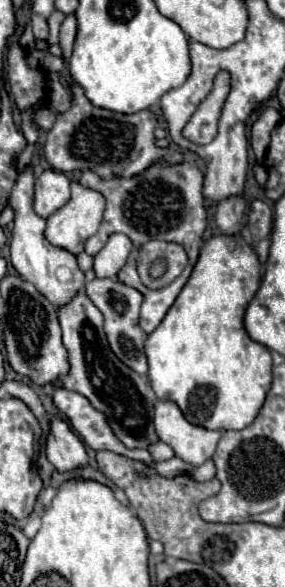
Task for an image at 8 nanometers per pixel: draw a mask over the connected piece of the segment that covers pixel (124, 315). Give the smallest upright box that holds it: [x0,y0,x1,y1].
[85,279,147,375]

